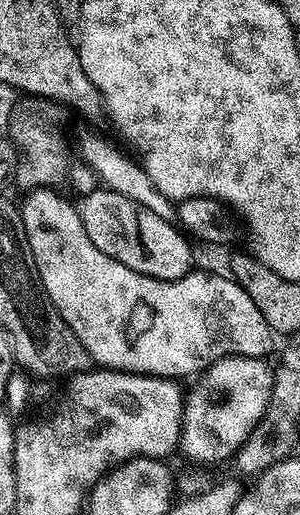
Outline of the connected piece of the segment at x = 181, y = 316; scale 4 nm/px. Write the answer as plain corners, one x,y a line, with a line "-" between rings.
33,188
26,194
29,195
25,203
20,203
19,209
43,288
98,367
182,380
188,374
200,375
220,358
259,358
265,352
261,350
268,348
271,331
267,320
263,320
263,312
255,308
251,296
247,296
232,278
190,272
174,282
164,282
135,272
91,244
91,236
87,236
87,228
83,228
76,205
72,201
69,203
61,192
53,188

